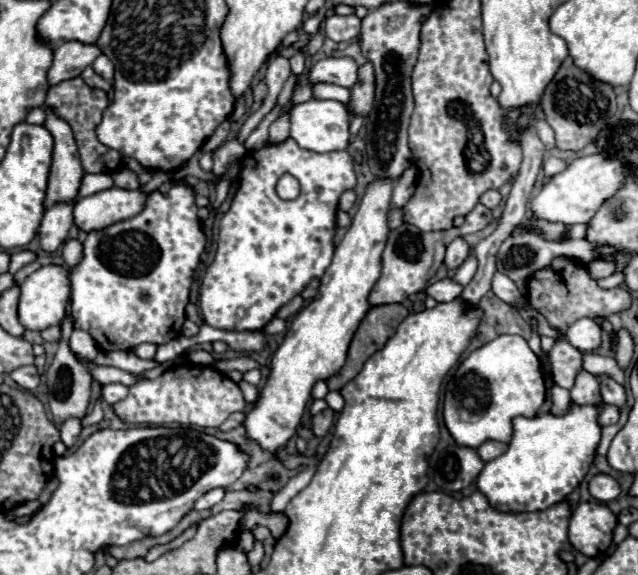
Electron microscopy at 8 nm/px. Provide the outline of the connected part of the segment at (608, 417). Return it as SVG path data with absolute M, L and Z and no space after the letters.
M604 404L604 410L600 414L600 424L602 426L610 426L610 424L616 424L618 420L620 420L620 408Z

